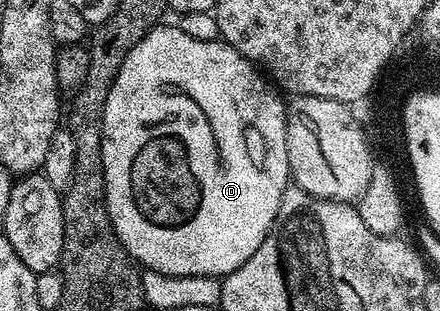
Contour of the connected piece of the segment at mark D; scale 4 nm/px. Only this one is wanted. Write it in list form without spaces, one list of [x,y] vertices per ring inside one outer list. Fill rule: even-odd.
[[[158,24],[149,30],[147,36],[143,36],[143,40],[139,40],[139,44],[135,44],[135,48],[131,48],[131,52],[127,52],[123,64],[117,69],[116,76],[113,77],[101,129],[105,207],[117,233],[117,238],[138,267],[154,270],[167,276],[221,278],[235,272],[235,268],[239,268],[244,262],[251,260],[251,256],[255,256],[255,252],[263,244],[263,240],[269,234],[269,230],[277,218],[281,198],[285,195],[287,183],[290,181],[287,132],[285,131],[287,106],[284,101],[281,103],[282,95],[266,81],[262,71],[248,58],[242,56],[238,50],[232,50],[221,40],[215,42],[194,40],[192,36],[187,36],[187,32],[183,32],[175,24],[165,25]],[[165,102],[169,102],[169,150],[181,150],[181,154],[173,154],[173,158],[177,158],[177,162],[169,162],[169,166],[165,166]],[[185,158],[193,158],[193,162],[197,162],[197,158],[201,158],[201,166],[189,166],[189,162],[185,162]],[[165,174],[169,174],[169,202],[173,202],[173,194],[177,194],[177,198],[185,198],[185,210],[201,210],[201,214],[197,214],[197,218],[193,218],[193,222],[189,222],[189,226],[185,226],[185,230],[173,230],[173,234],[165,234]]]

